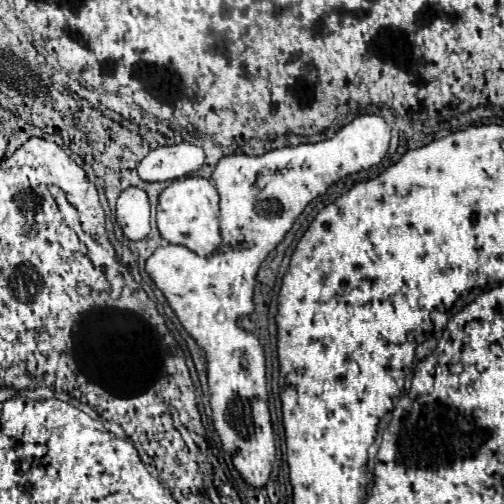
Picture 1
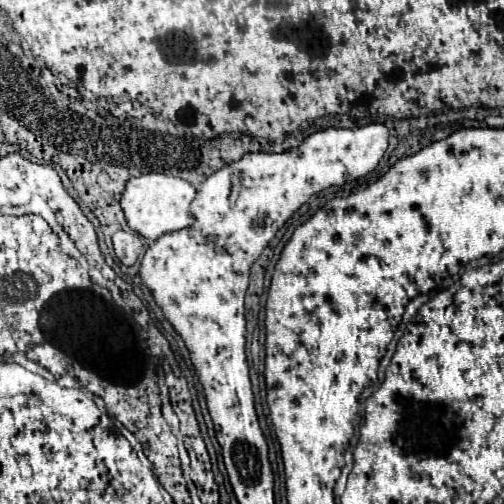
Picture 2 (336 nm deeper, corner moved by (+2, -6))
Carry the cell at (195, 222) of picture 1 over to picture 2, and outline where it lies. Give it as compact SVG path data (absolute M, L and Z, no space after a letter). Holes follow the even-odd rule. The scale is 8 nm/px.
M146 173L130 179L126 191L122 195L122 209L128 221L128 227L140 233L148 241L156 241L168 231L178 231L194 225L194 217L190 215L190 203L196 195L196 187L184 179Z

